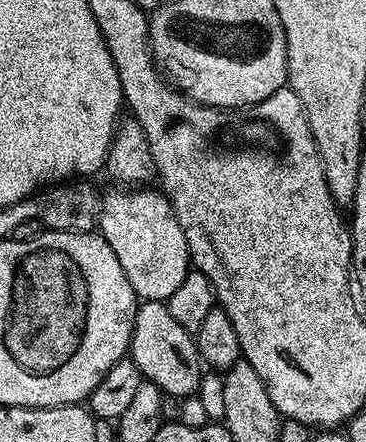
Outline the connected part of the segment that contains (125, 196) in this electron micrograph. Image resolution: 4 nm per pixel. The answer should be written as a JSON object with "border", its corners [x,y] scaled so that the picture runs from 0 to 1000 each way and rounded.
{"border":[[[311,423],[301,439],[276,448],[279,475],[268,489],[265,525],[317,568],[317,586],[328,586],[328,604],[339,604],[339,622],[350,640],[361,640],[366,670],[388,681],[451,681],[503,640],[503,622],[522,615],[525,593],[519,561],[503,541],[503,523],[464,464],[464,448],[429,425],[413,423]]]}

